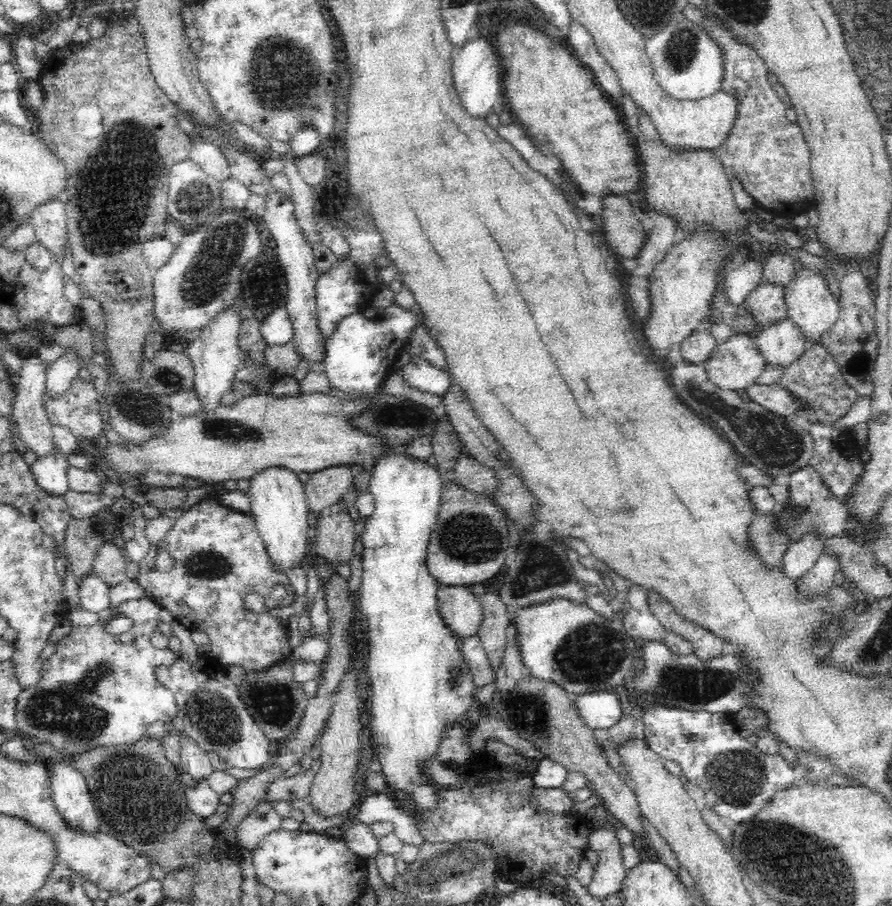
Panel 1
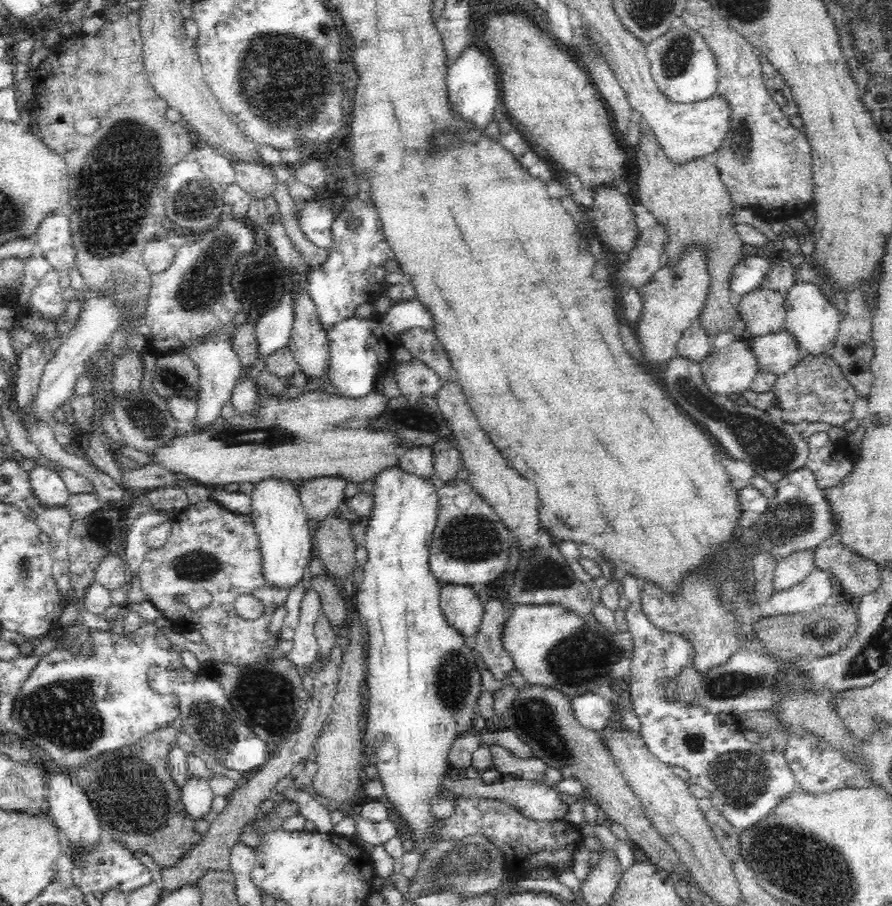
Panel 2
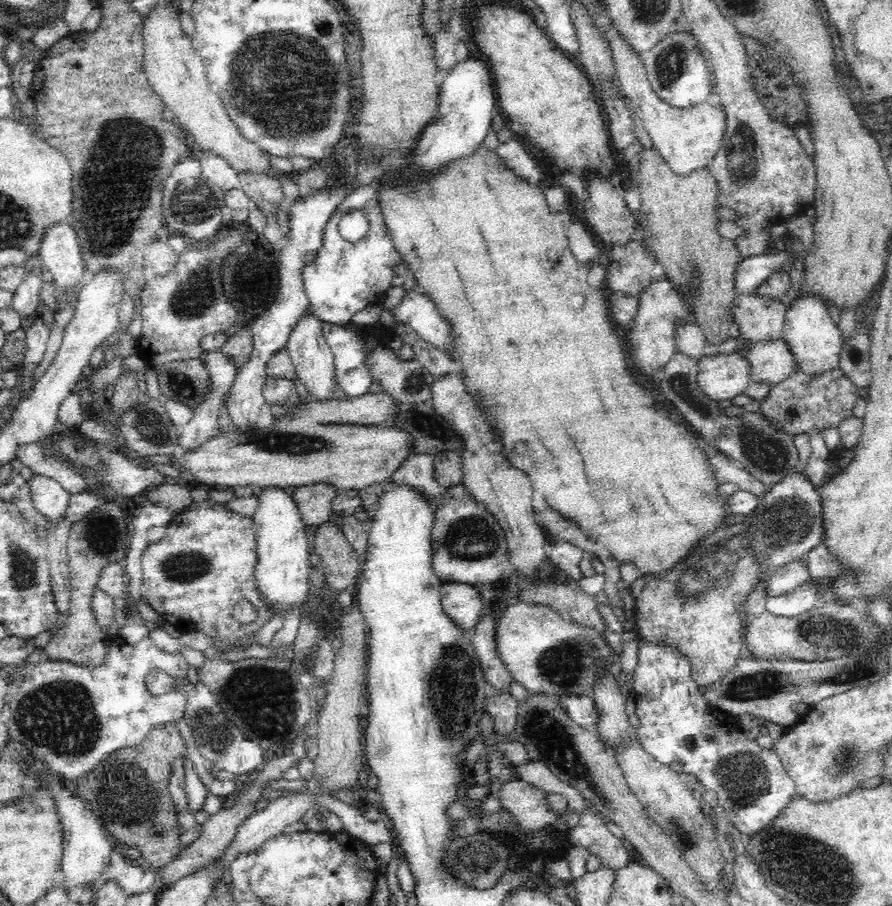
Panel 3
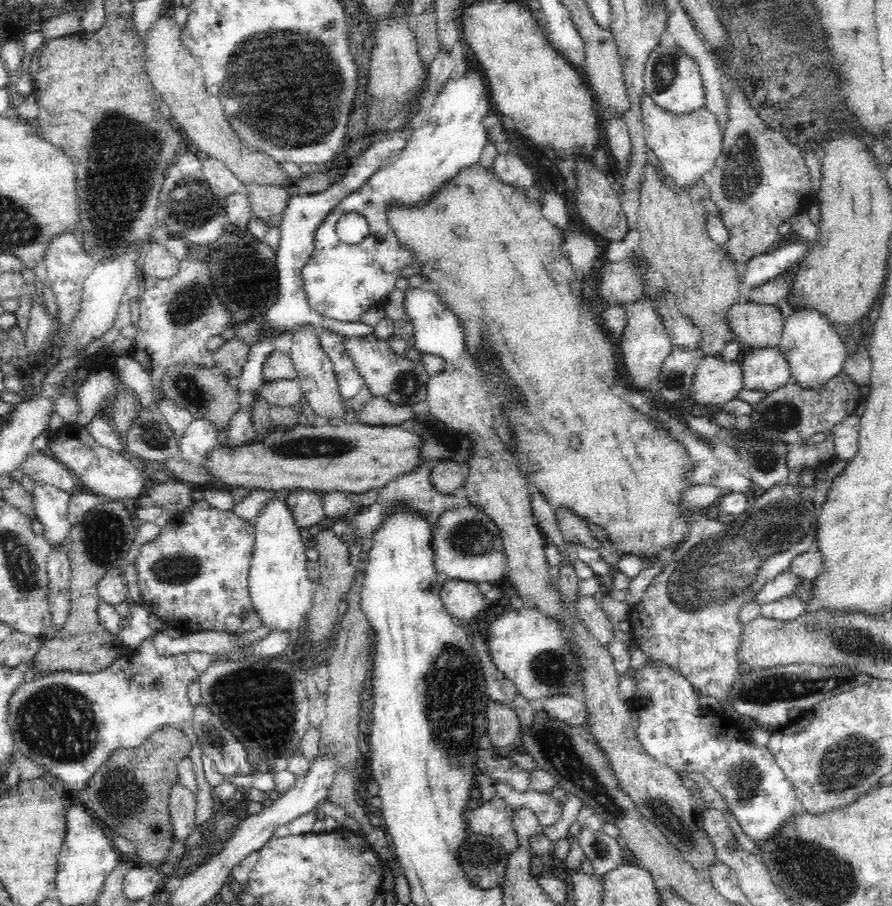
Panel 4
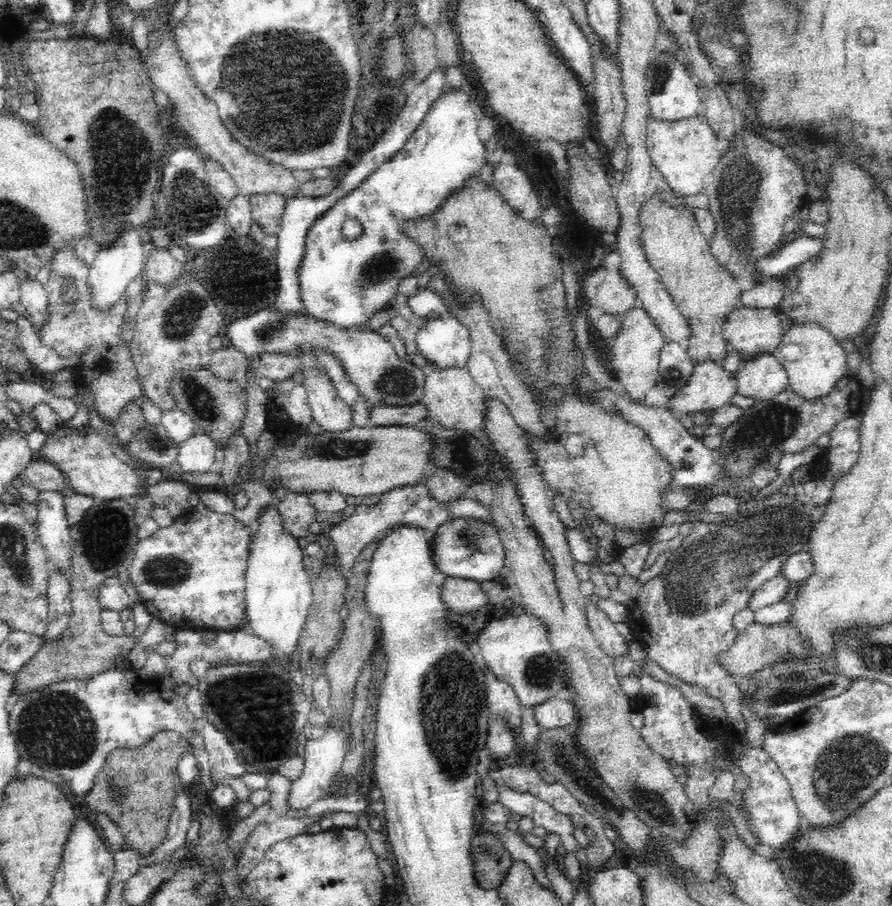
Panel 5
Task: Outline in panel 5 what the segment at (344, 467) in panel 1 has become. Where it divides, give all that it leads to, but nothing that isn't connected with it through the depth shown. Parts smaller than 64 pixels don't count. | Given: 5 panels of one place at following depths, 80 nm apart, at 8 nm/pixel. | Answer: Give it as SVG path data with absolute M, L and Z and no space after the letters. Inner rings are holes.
M287 491L286 496L278 503L280 513L284 515L286 531L298 537L308 536L308 526L316 522L316 512L312 499L306 493Z

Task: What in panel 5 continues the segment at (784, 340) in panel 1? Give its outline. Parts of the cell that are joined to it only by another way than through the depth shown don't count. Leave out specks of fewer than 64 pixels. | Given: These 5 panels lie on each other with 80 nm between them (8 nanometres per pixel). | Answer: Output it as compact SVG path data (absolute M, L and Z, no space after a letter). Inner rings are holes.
M771 352L744 358L736 370L736 381L739 382L737 393L752 396L756 402L772 399L778 392L789 388L788 373Z

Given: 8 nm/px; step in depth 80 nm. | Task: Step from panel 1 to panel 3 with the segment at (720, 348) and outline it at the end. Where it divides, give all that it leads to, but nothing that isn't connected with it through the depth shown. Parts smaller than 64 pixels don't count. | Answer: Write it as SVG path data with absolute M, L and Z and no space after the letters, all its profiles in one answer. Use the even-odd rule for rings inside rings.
M708 351L699 360L699 386L717 401L731 400L744 393L751 382L750 359L746 352L729 353Z

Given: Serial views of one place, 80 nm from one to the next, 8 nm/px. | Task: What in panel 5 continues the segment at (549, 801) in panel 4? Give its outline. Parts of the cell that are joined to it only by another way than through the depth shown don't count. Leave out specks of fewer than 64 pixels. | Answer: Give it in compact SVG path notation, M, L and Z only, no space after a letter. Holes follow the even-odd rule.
M504 785L498 787L498 801L511 812L532 817L534 824L544 827L547 832L558 833L566 852L576 854L580 850L580 845L574 838L574 824L570 821L570 817L560 813L539 796L520 793Z

